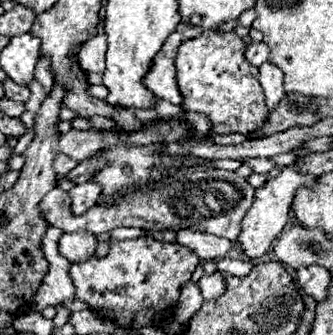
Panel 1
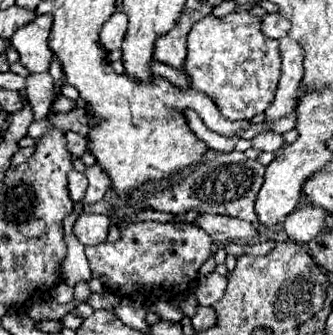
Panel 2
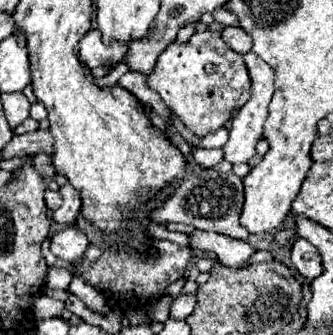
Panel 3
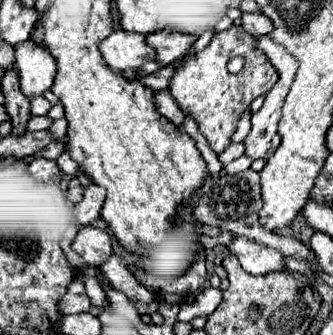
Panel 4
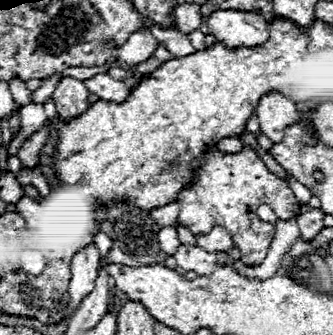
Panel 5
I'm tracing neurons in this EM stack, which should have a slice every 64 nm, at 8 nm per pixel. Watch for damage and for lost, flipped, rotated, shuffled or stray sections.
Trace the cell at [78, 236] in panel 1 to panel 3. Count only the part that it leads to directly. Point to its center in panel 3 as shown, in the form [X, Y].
[70, 245]

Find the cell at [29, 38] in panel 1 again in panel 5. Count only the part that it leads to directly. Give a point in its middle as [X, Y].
[232, 29]

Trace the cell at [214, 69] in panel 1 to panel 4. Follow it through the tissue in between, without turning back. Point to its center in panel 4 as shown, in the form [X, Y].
[201, 87]

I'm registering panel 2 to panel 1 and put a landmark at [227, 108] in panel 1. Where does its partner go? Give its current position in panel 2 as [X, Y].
[243, 85]

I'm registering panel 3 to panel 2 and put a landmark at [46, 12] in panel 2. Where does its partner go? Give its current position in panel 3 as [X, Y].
[20, 25]

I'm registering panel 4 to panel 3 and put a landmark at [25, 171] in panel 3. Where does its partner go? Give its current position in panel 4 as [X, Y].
[44, 165]

